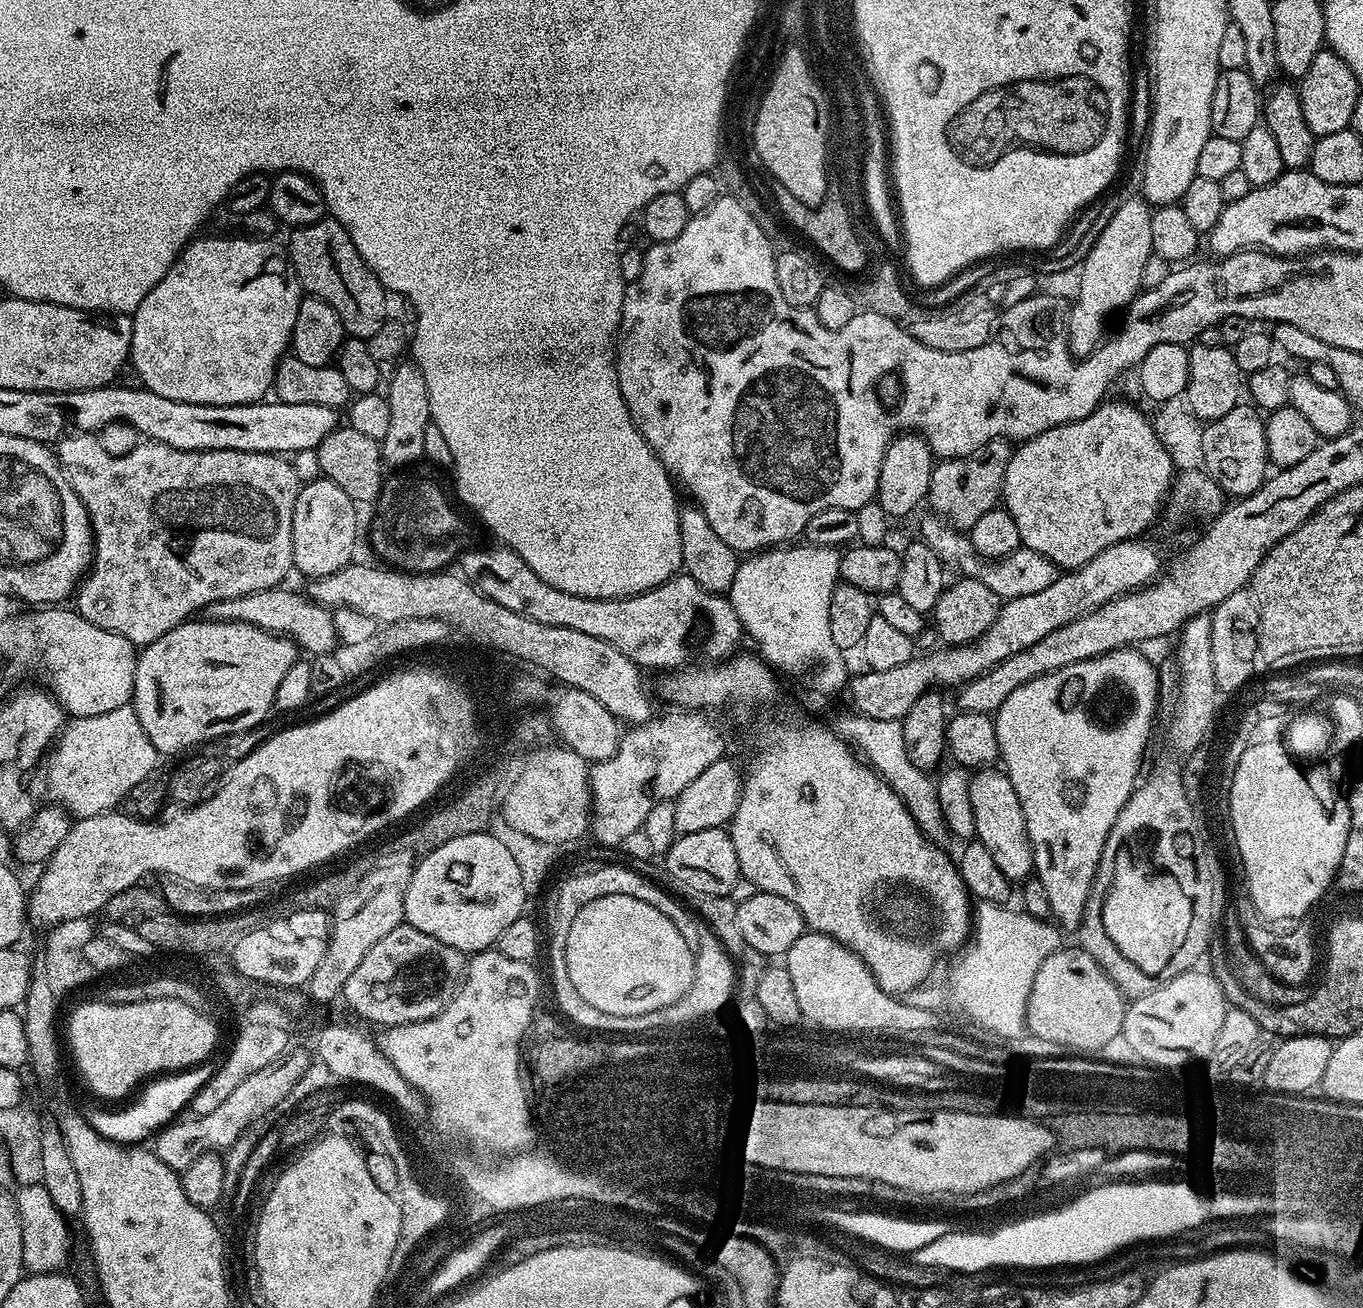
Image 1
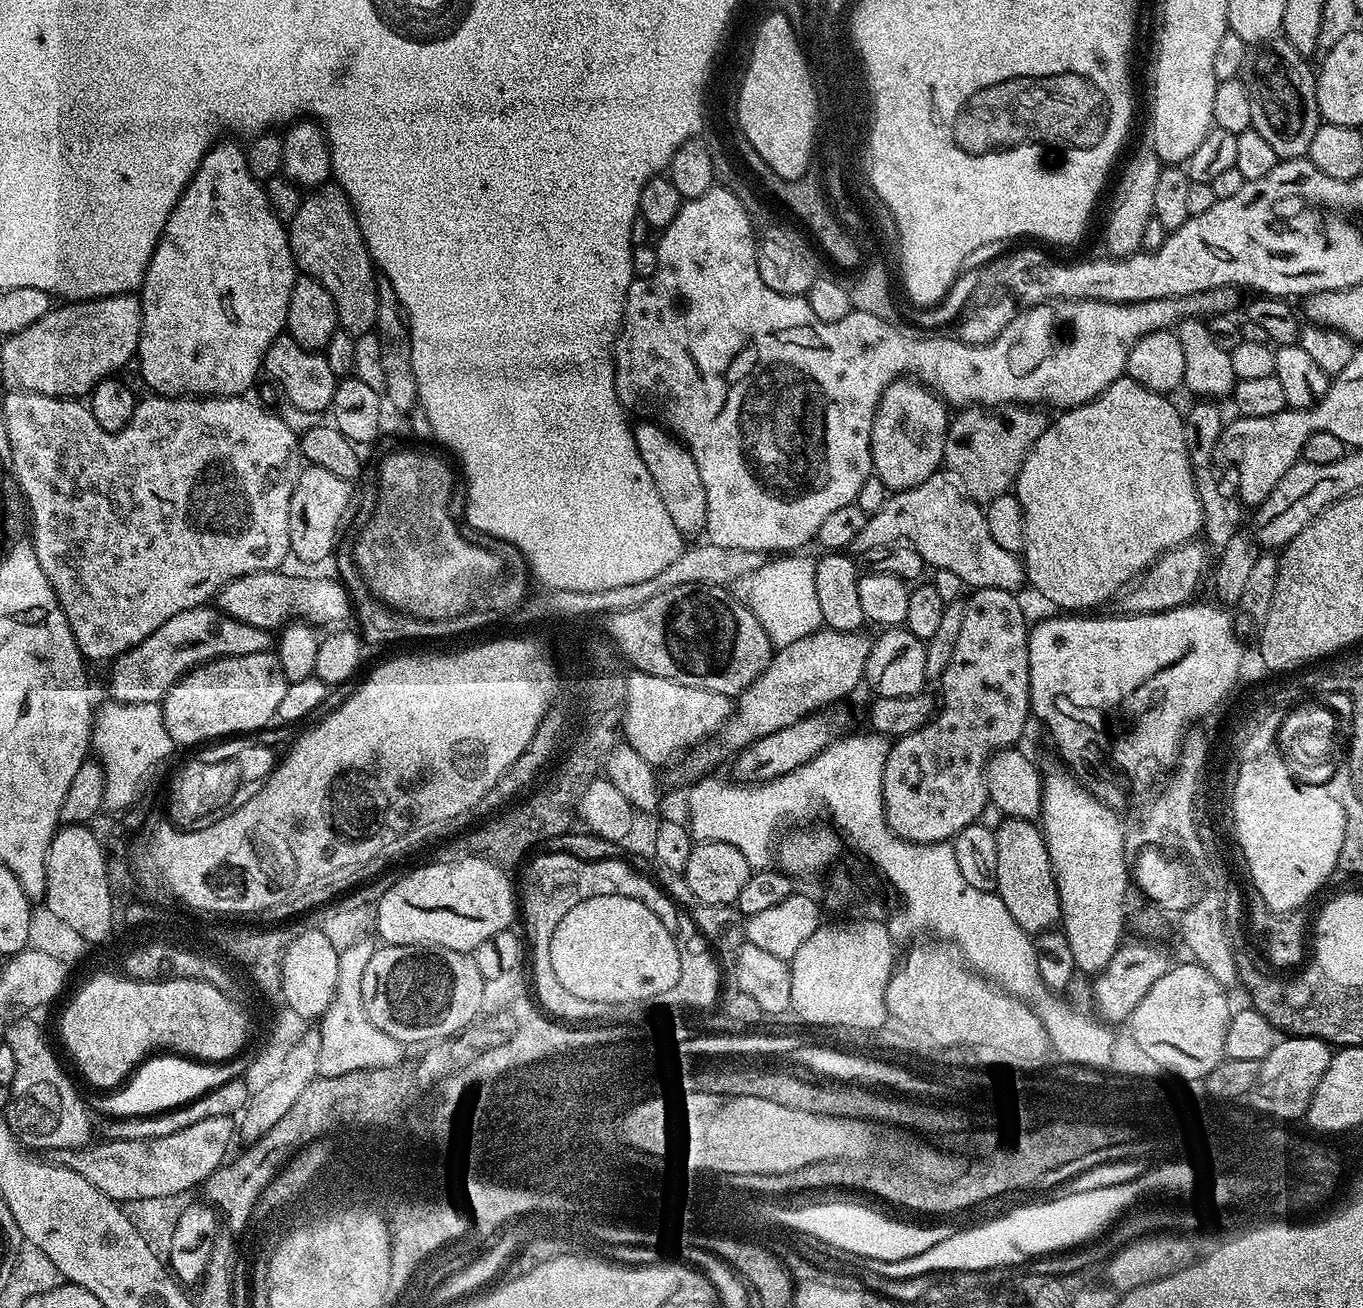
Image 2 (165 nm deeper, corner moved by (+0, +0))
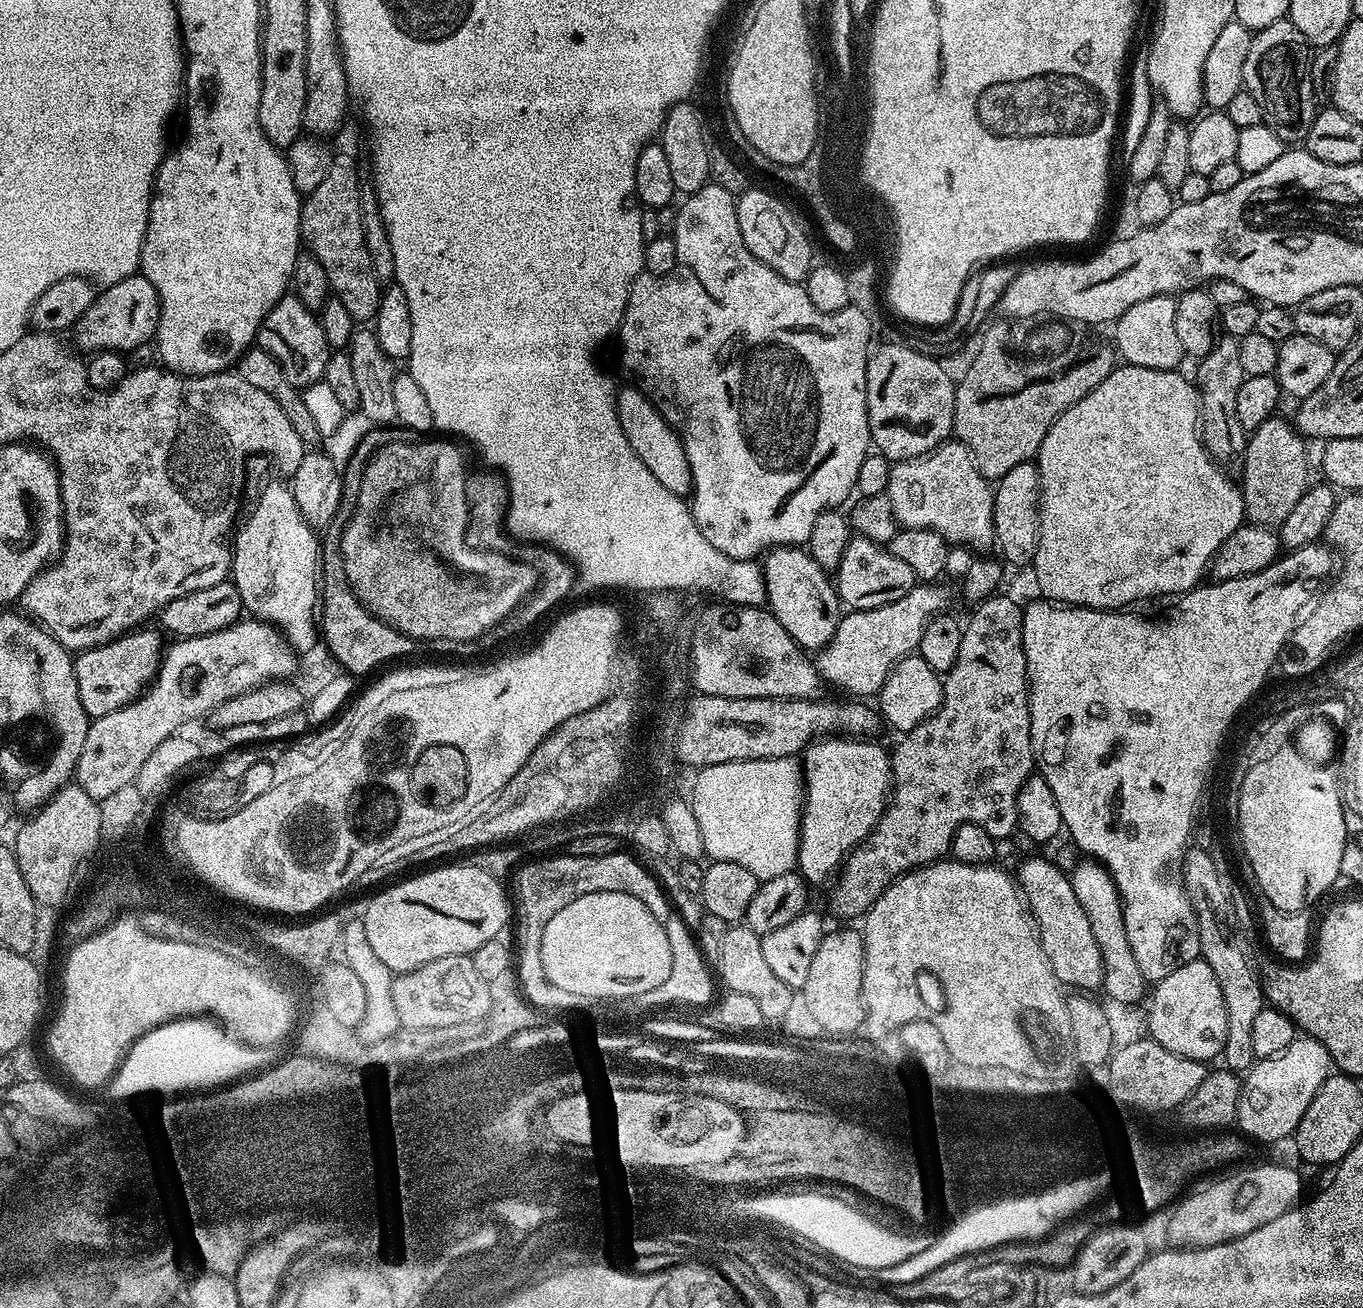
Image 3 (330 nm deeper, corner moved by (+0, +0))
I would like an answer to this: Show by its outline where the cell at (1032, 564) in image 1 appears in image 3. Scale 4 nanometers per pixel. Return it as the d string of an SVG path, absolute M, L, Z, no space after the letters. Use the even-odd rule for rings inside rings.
M955 438L945 440L934 451L924 456L893 463L886 494L890 498L890 506L894 510L896 523L900 528L934 530L942 534L942 538L946 538L949 545L964 545L971 550L988 550L993 547L996 539L992 521L993 485L978 470L967 446Z

